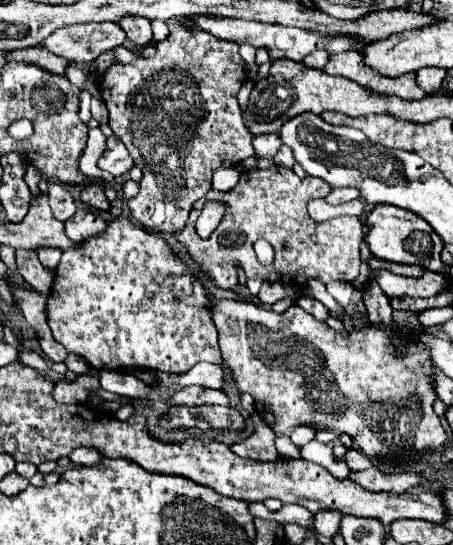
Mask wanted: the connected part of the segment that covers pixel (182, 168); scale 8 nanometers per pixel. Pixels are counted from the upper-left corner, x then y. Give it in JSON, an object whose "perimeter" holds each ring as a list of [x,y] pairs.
{"perimeter":[[[168,19],[168,29],[170,29],[170,35],[164,39],[164,41],[158,41],[154,43],[156,47],[156,55],[154,57],[144,57],[142,55],[142,49],[134,49],[134,53],[138,55],[134,61],[130,63],[114,63],[110,65],[102,75],[100,75],[100,95],[110,111],[110,121],[108,125],[112,127],[114,135],[126,145],[130,157],[134,159],[134,165],[142,169],[142,181],[140,181],[140,193],[128,201],[128,207],[130,207],[130,215],[136,223],[144,225],[146,229],[152,229],[152,231],[160,231],[160,233],[178,233],[182,231],[182,227],[186,225],[188,221],[188,213],[192,209],[192,205],[206,195],[206,191],[210,189],[210,183],[212,183],[212,173],[218,169],[218,167],[234,167],[236,163],[242,163],[244,159],[252,157],[254,155],[254,147],[252,147],[252,135],[246,131],[244,127],[244,121],[242,121],[242,111],[240,111],[240,105],[238,105],[238,89],[242,87],[242,83],[246,81],[246,63],[244,59],[238,55],[238,43],[230,43],[230,41],[224,41],[224,39],[214,39],[212,35],[206,35],[204,31],[186,31],[186,27],[182,27],[182,21],[180,19]]]}

